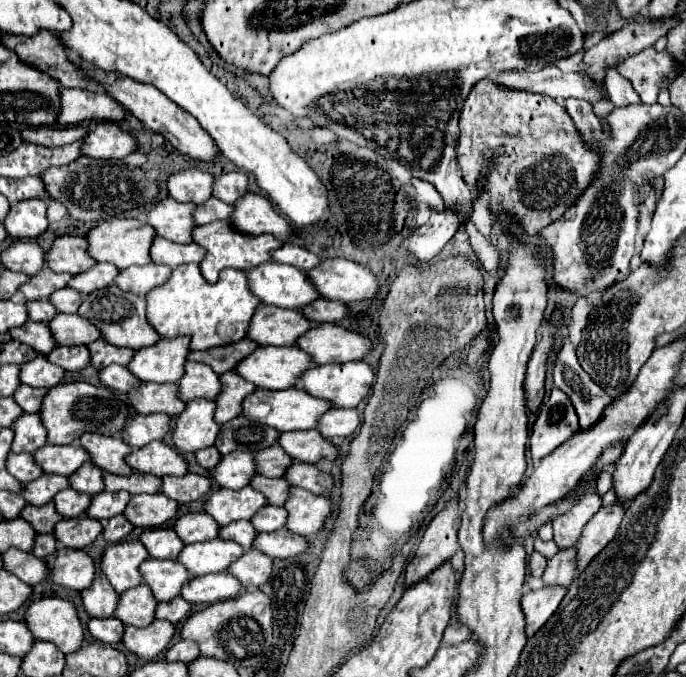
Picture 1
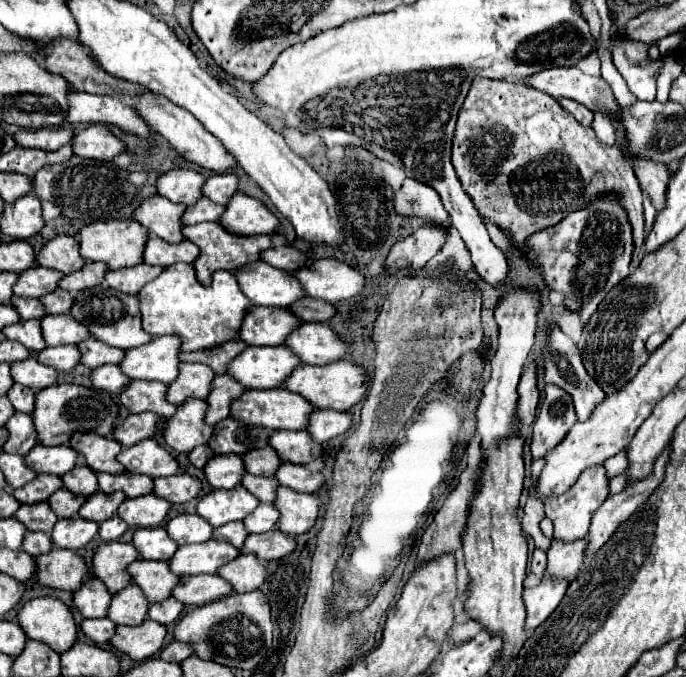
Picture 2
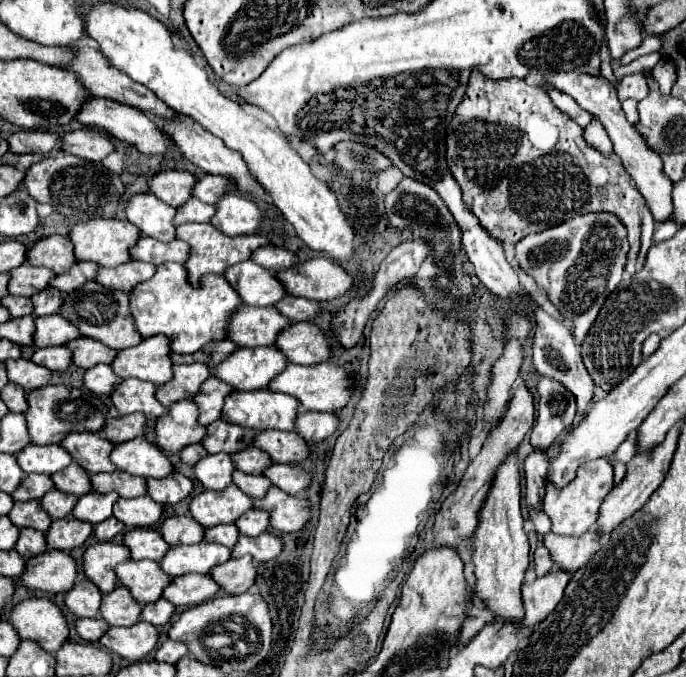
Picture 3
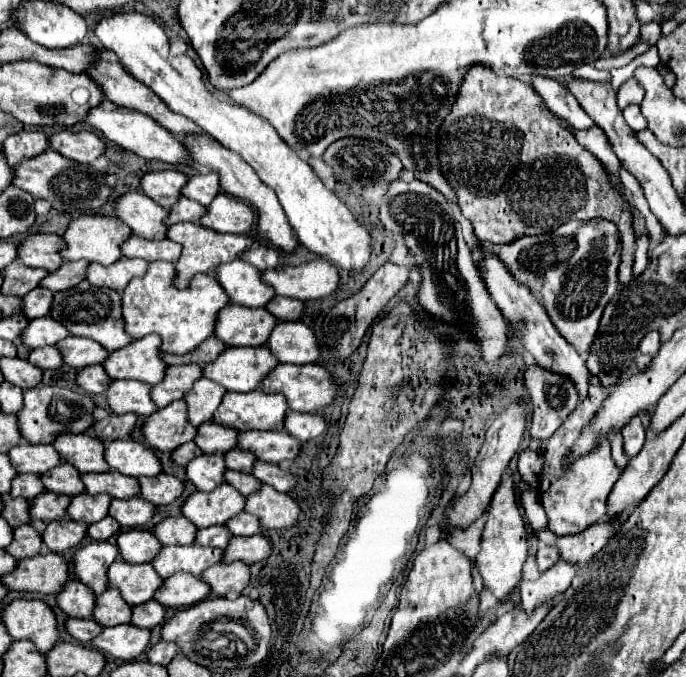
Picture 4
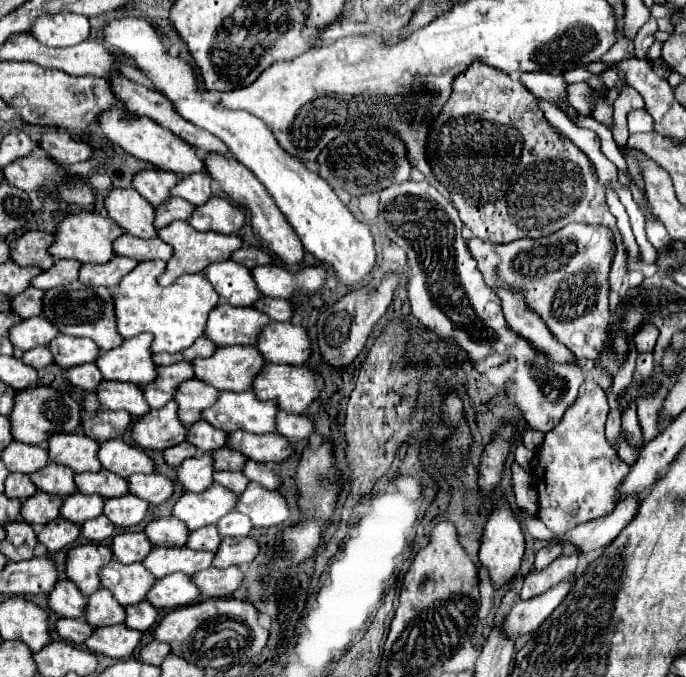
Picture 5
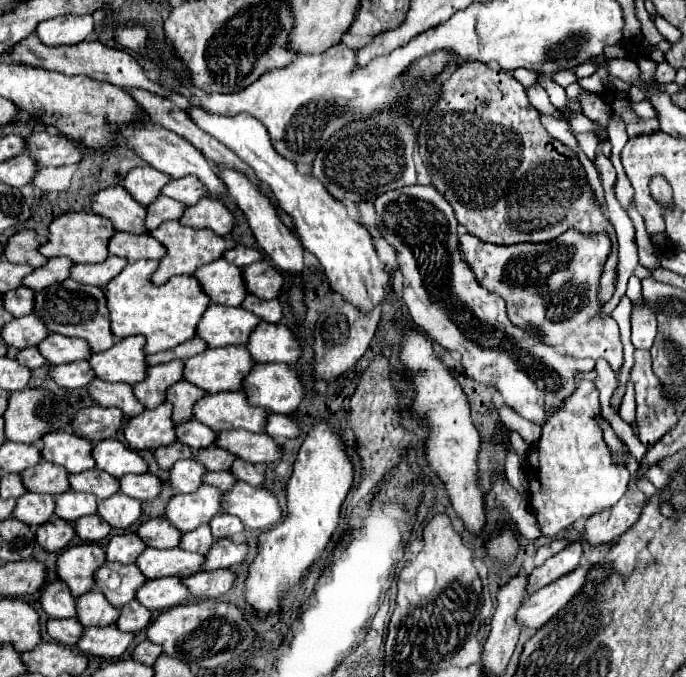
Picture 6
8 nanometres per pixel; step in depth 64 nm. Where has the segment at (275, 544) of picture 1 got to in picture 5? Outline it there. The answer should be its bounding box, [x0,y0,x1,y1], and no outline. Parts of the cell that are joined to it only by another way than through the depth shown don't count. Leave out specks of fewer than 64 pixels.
[212,536,258,568]

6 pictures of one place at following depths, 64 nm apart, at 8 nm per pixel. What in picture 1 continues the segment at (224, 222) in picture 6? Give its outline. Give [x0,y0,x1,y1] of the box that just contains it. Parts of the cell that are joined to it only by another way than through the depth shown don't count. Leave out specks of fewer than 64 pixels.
[230,194,292,240]

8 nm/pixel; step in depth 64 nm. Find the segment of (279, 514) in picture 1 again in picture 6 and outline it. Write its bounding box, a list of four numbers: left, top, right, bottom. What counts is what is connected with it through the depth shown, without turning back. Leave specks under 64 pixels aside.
[208,514,244,540]

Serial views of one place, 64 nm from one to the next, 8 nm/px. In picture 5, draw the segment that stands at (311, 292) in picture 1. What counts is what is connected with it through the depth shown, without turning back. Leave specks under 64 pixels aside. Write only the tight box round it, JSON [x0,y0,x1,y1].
[200,260,260,306]

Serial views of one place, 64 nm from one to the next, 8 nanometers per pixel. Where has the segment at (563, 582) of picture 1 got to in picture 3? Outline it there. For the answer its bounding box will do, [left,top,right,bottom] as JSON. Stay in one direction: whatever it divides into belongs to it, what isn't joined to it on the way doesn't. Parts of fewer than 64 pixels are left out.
[544,530,600,572]

